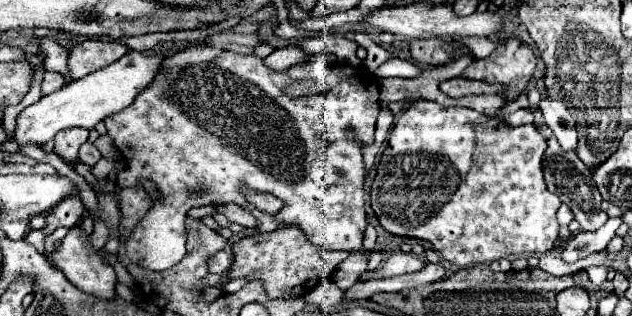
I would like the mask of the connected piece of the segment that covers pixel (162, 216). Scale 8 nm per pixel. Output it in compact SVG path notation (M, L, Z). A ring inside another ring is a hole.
M195 45L185 49L185 51L177 51L169 57L165 57L163 65L161 65L161 71L157 73L155 81L143 91L137 95L137 99L131 103L131 107L119 111L119 113L113 113L105 119L105 127L107 127L107 133L111 135L111 139L115 141L117 149L121 151L121 155L125 157L127 161L127 169L121 171L117 175L117 187L119 189L125 189L129 185L135 185L139 179L149 179L153 185L157 185L159 193L163 195L163 199L159 203L155 203L147 215L135 225L135 229L131 231L131 235L127 237L127 257L135 263L135 265L141 265L145 269L151 269L151 271L163 271L163 269L169 269L173 265L177 265L183 255L186 253L186 240L187 230L185 227L185 217L187 217L187 211L191 207L201 207L201 205L225 205L225 203L237 203L241 205L243 209L247 209L249 213L253 213L253 217L257 219L257 233L267 233L267 231L273 231L277 229L281 223L287 223L287 225L297 225L303 229L303 233L307 235L309 241L313 241L315 245L323 247L323 249L345 249L345 251L361 251L361 245L363 245L363 239L365 239L365 227L367 227L367 213L365 213L365 207L363 207L363 181L365 181L365 163L363 163L363 153L361 153L361 147L363 145L373 145L373 133L375 133L375 121L377 121L377 115L379 115L379 81L375 81L371 75L367 75L363 69L361 73L355 71L355 67L345 67L341 63L329 63L325 61L323 57L315 59L315 61L305 61L305 63L299 63L299 65L293 65L291 69L287 71L273 71L269 69L261 57L255 57L255 55L239 55L239 53L233 53L233 51L219 51L217 57L215 57L215 47L209 47L209 45ZM291 79L315 79L319 85L327 85L329 91L325 95L311 95L311 97L301 97L301 99L289 99L283 89L291 83ZM239 185L247 185L251 187L253 191L261 191L261 193L273 193L275 197L279 197L283 201L283 207L279 209L279 213L273 217L273 215L267 215L267 213L261 213L257 211L251 203L245 201L245 197L239 193ZM189 189L205 189L207 193L199 195L199 197L187 197L187 191Z

